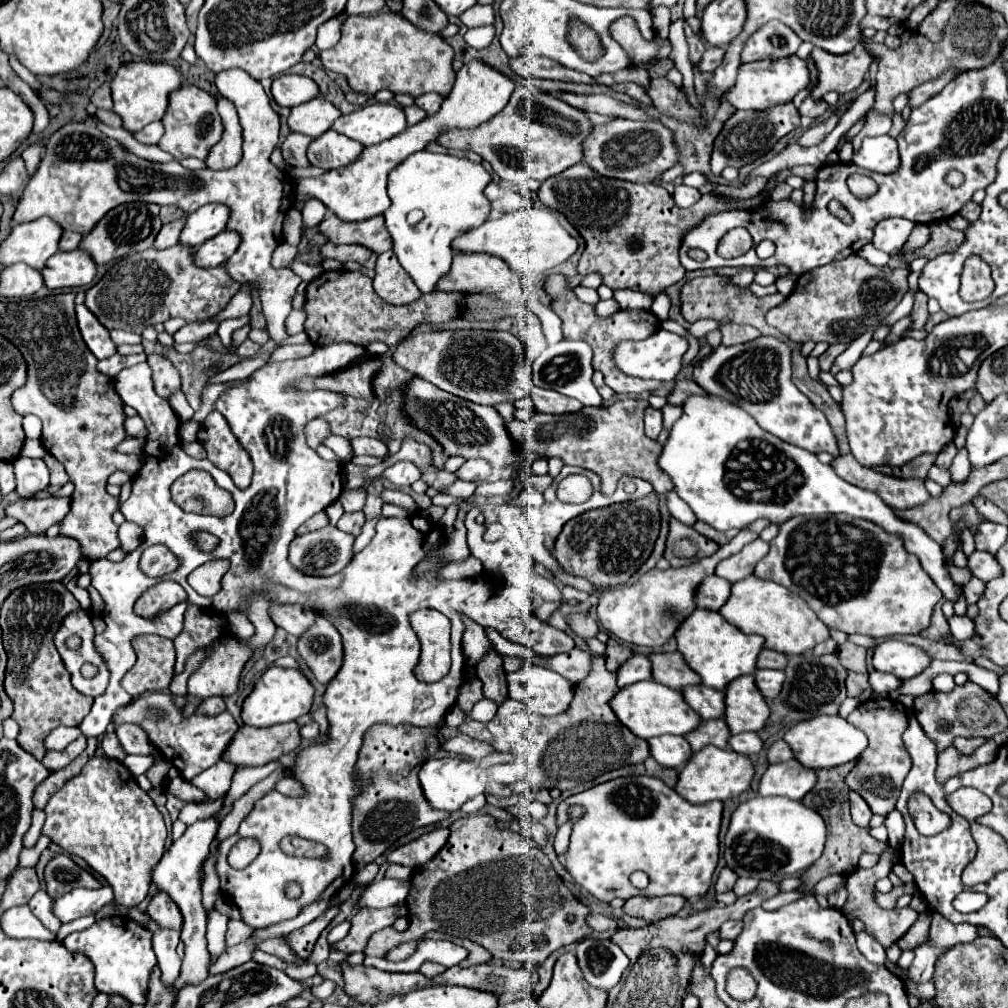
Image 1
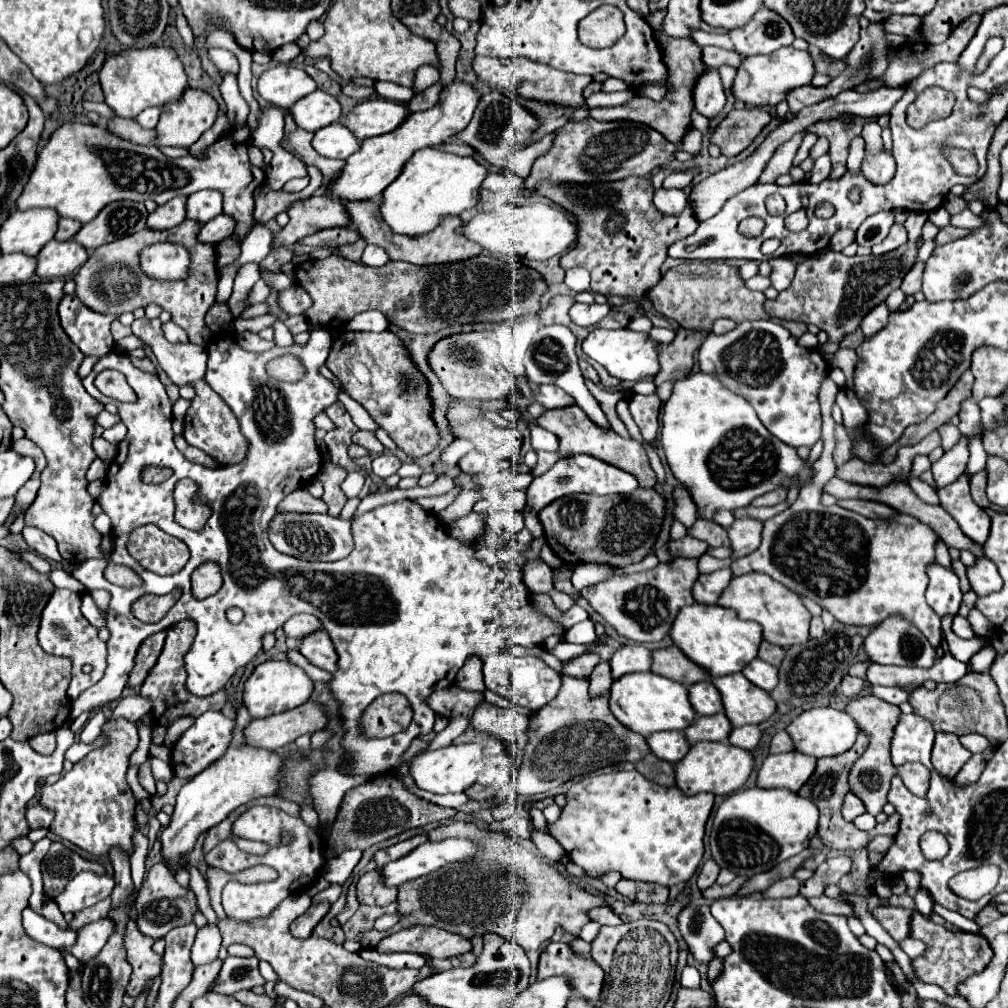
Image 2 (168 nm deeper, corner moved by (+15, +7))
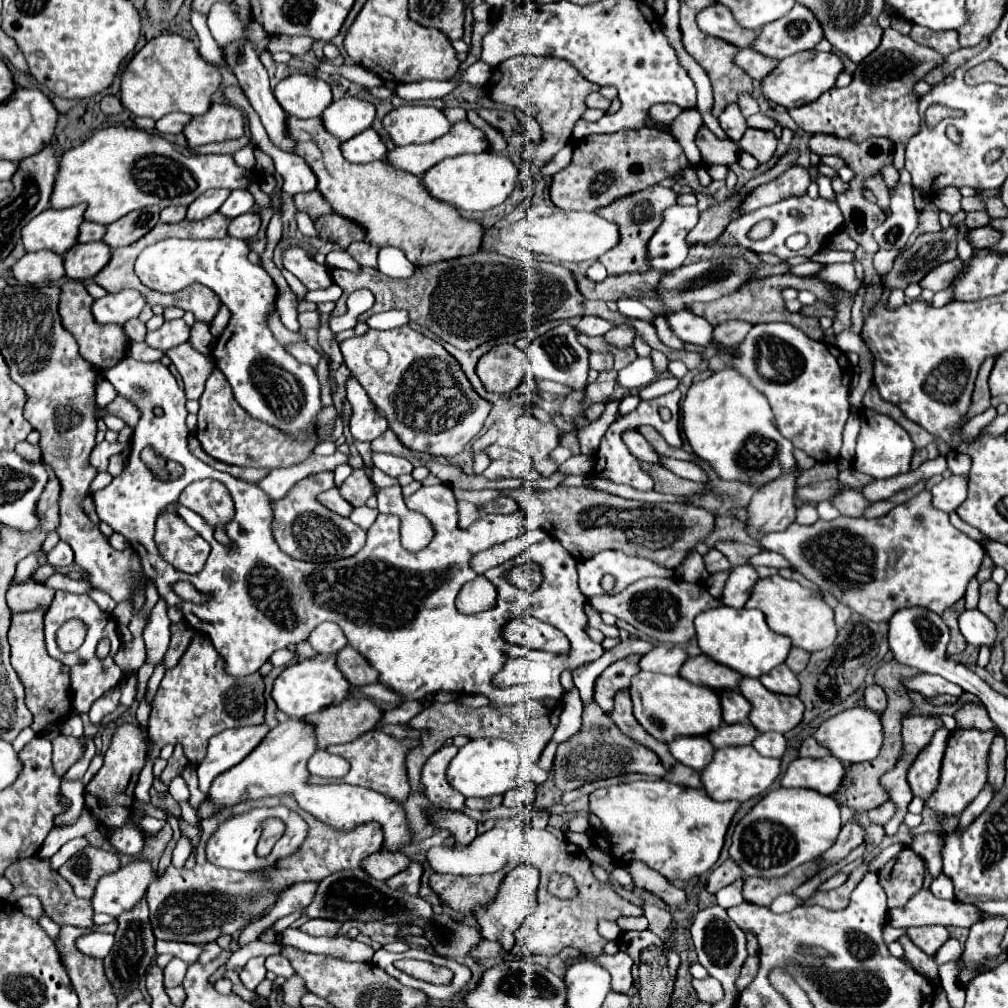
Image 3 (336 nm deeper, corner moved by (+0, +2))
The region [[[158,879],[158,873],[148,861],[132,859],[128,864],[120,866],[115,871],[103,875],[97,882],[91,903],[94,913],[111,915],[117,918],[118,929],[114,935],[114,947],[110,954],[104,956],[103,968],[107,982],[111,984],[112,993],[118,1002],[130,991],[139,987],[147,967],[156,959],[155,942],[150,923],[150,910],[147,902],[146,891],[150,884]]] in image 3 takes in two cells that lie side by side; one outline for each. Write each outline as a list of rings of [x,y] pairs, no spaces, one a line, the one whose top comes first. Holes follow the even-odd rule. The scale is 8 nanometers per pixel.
[[[132,859],[128,864],[103,875],[97,882],[91,903],[94,913],[118,918],[146,896],[147,888],[158,879],[158,873],[148,861]]]
[[[142,897],[136,906],[129,911],[124,911],[117,918],[118,929],[114,935],[114,947],[111,948],[110,954],[104,956],[103,968],[107,982],[111,984],[112,993],[118,1002],[130,991],[139,987],[139,981],[143,979],[147,967],[152,965],[156,959],[155,942],[156,937],[153,934],[150,923],[150,910],[147,897]]]

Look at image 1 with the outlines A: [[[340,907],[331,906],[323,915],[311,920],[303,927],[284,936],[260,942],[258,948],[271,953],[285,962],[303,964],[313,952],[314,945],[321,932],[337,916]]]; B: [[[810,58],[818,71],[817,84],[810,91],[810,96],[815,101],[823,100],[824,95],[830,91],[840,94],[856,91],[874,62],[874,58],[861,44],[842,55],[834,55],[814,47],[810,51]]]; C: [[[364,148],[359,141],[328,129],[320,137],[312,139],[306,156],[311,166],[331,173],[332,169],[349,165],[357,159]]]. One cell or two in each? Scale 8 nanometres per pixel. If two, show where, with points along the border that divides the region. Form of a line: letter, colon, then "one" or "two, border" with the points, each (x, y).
A: two, border (284, 936), (283, 939), (292, 953), (304, 960)
B: one
C: one

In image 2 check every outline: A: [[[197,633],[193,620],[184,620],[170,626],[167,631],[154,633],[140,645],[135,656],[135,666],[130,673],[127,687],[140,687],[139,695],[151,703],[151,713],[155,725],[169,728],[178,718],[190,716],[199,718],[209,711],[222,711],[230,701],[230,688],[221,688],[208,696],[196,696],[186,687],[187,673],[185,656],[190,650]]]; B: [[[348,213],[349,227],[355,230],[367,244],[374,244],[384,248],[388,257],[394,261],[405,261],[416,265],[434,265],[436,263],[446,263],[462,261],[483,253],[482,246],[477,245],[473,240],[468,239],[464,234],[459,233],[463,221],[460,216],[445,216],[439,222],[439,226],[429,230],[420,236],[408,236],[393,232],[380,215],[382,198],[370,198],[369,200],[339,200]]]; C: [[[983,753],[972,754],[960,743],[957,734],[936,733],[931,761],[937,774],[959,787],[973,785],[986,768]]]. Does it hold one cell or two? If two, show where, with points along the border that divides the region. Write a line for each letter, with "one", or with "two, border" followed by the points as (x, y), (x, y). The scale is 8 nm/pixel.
A: two, border (167, 631), (155, 664), (149, 670), (141, 685)
B: one
C: two, border (973, 754), (959, 769), (953, 780)

